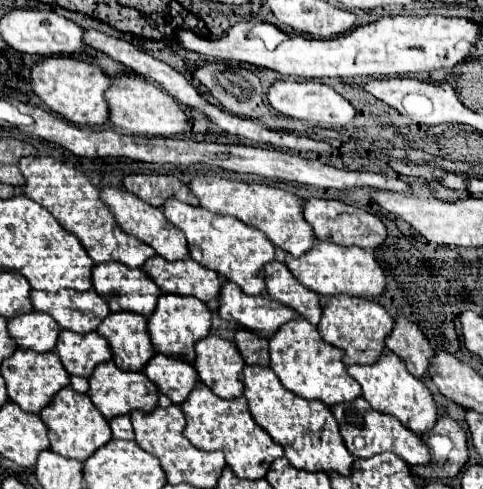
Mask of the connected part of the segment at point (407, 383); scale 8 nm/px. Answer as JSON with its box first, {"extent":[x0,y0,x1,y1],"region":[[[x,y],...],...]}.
{"extent":[347,352,437,436],"region":[[[383,352],[383,356],[369,366],[349,366],[347,372],[361,384],[363,388],[363,398],[371,404],[371,408],[391,414],[395,416],[405,428],[409,428],[411,432],[423,436],[427,432],[431,432],[431,428],[435,428],[435,420],[437,420],[437,406],[435,400],[429,392],[429,388],[423,384],[423,380],[417,380],[415,376],[411,376],[403,364],[401,358],[397,358],[393,352]]]}

